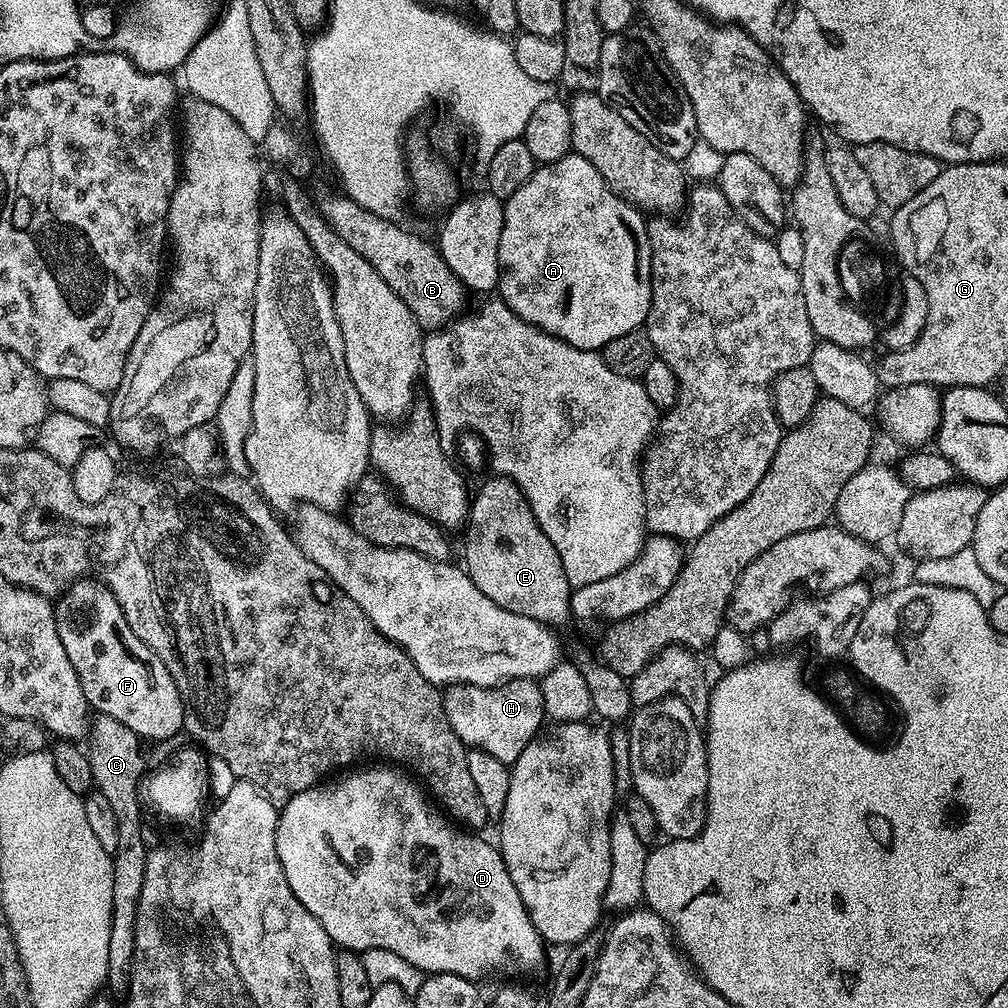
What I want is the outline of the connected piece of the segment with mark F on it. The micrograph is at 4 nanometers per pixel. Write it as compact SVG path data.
M96 578L77 580L76 583L68 585L63 595L55 601L54 607L58 638L62 638L66 658L70 658L78 674L78 682L89 705L99 715L108 715L128 726L141 741L159 742L177 735L186 716L186 709L182 706L182 698L178 694L178 686L174 686L174 678L170 678L170 670L166 670L158 654L148 647L145 640L138 638L134 630L130 630L122 608L118 606L111 590Z

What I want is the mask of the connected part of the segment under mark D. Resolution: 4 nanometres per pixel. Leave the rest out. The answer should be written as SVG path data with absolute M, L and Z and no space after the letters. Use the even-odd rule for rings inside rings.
M360 766L352 770L357 770L357 772L349 771L344 774L349 774L349 776L342 777L333 788L328 785L328 782L321 782L313 788L302 790L282 805L276 821L276 853L282 862L286 882L290 886L290 890L294 890L294 898L298 898L298 902L302 902L302 906L306 906L306 910L310 910L310 914L314 914L314 918L318 918L322 930L326 930L326 934L332 939L333 945L349 952L358 953L371 948L390 950L394 954L398 954L398 958L406 958L406 962L410 962L410 966L414 966L419 972L425 974L434 972L458 974L462 978L473 982L480 982L483 976L492 976L495 972L534 971L544 960L546 942L538 934L534 922L530 922L530 914L518 894L518 886L514 886L514 882L506 870L506 862L502 858L499 847L493 841L491 844L490 841L483 840L480 834L473 834L471 831L453 823L429 799L425 789L423 787L420 789L415 784L417 781L411 775L401 771L399 767L364 767L368 766Z

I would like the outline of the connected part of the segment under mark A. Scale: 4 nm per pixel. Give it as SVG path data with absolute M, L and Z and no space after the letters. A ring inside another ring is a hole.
M569 154L558 158L558 162L539 165L536 173L526 182L526 186L514 190L514 194L510 194L510 198L504 201L502 238L498 238L498 266L500 267L499 299L503 300L506 306L510 306L515 316L578 350L587 352L603 350L607 344L614 342L614 338L622 338L622 334L630 334L645 327L648 311L652 305L652 255L648 245L645 213L623 200L615 189L605 182L602 174L598 174L598 170L594 170L594 166L586 162L586 158Z

